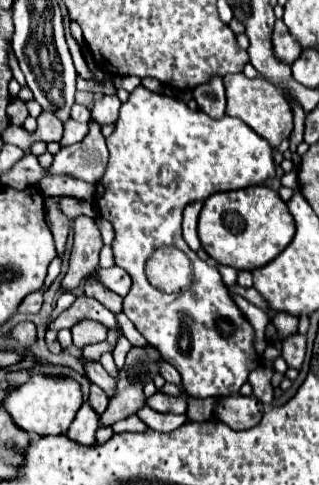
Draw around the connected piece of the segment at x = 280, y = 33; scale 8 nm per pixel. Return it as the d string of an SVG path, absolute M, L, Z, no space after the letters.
M281 19L275 21L275 29L273 29L273 53L277 57L277 61L281 63L293 63L299 59L301 49L297 49L295 39L289 35L285 23Z

